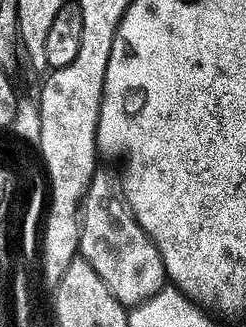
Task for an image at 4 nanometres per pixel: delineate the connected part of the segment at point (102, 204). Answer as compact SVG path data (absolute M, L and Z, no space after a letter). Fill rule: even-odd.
M103 196L96 204L90 204L88 203L81 212L79 256L85 262L89 262L93 270L97 270L97 278L101 278L105 286L109 286L109 294L113 294L117 302L121 302L128 310L134 310L168 287L165 262L161 258L157 245L151 241L149 234L139 225L137 218L122 199L110 200L109 197Z

